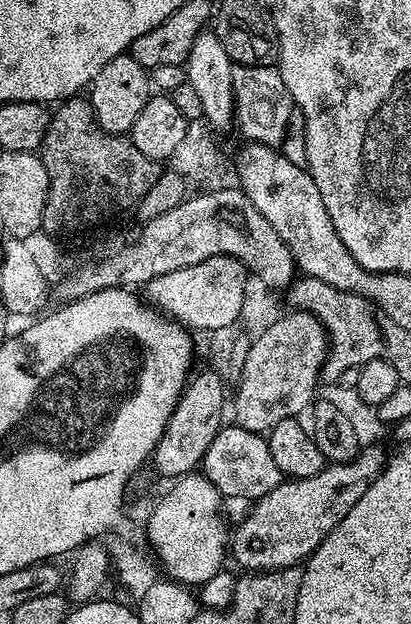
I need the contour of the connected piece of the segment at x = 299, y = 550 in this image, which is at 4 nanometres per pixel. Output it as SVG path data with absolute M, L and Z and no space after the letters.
M379 445L364 446L357 457L350 459L348 463L331 463L324 466L321 473L304 479L288 478L273 493L265 493L265 497L254 500L250 504L251 512L239 523L239 528L233 531L229 539L229 555L235 558L243 566L247 573L256 571L280 571L286 567L298 567L304 561L310 559L312 553L319 548L321 541L336 527L361 501L365 489L380 475L389 462L389 455L382 451Z

